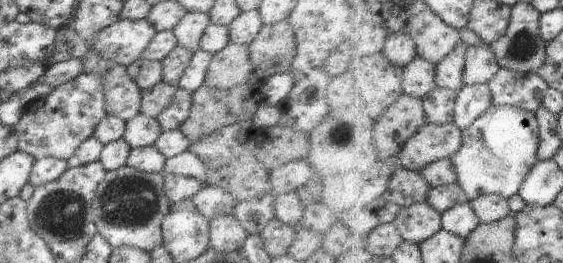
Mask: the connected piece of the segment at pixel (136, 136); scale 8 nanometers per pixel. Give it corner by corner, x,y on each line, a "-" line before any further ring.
142,113
125,124
122,139
127,142
130,149
154,146
163,132
157,120

